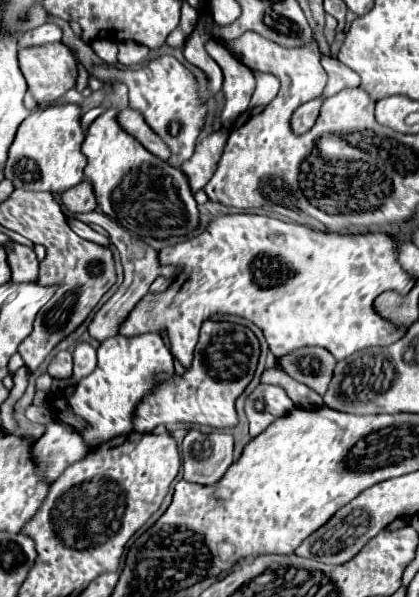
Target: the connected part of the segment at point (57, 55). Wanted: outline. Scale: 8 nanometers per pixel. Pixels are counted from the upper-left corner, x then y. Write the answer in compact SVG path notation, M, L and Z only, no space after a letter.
M44 44L44 46L34 46L34 48L22 48L18 52L20 68L22 74L28 82L28 90L36 98L36 102L52 102L58 100L62 94L66 94L70 88L74 88L76 78L78 78L78 60L72 54L72 50L62 44Z

